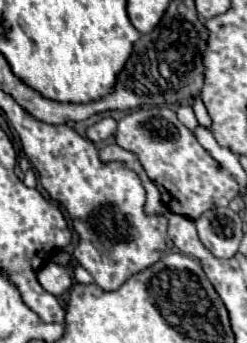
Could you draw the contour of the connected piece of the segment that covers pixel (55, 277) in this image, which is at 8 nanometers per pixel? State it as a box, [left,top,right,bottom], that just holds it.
[38,262,72,296]

